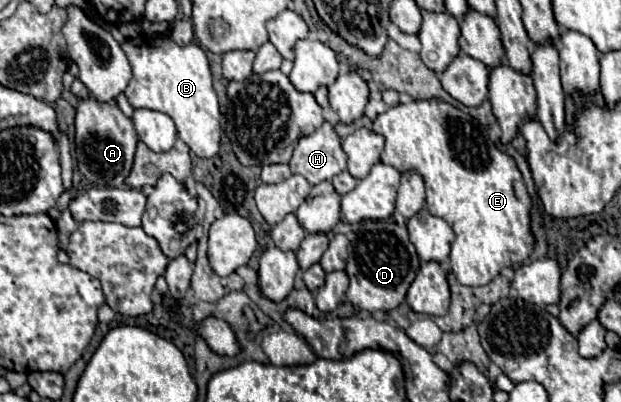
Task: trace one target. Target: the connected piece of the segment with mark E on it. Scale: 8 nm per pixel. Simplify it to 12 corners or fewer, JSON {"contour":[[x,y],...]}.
{"contour":[[431,99],[373,121],[383,163],[423,175],[453,273],[487,285],[535,249],[507,153]]}

